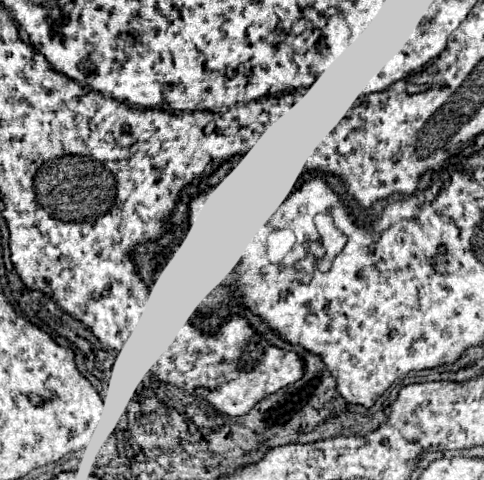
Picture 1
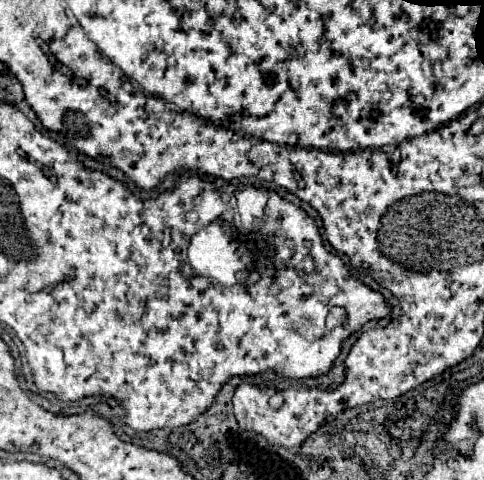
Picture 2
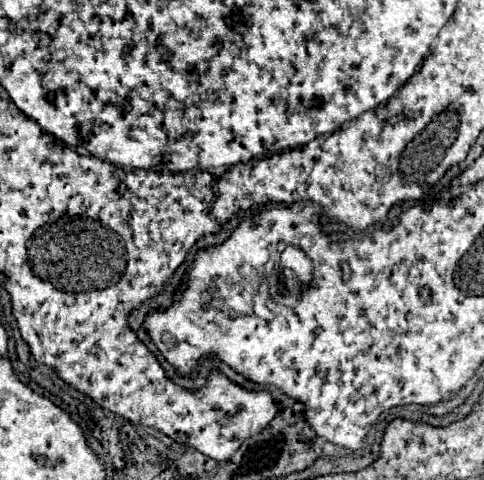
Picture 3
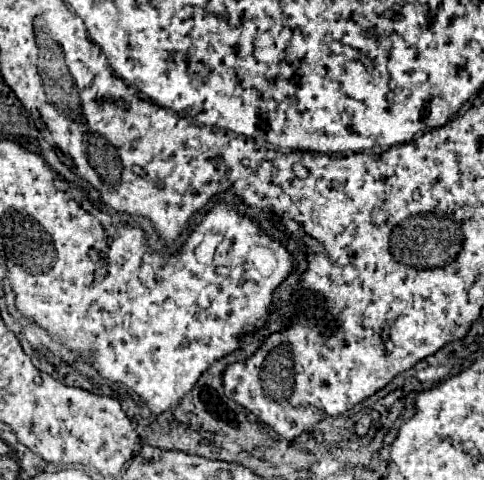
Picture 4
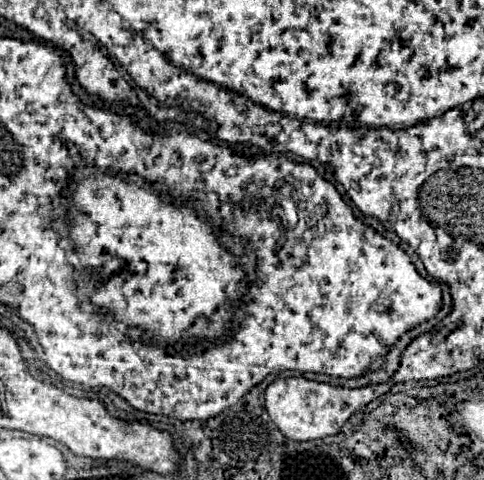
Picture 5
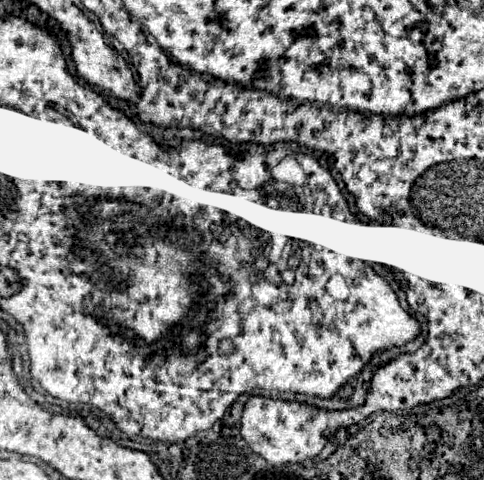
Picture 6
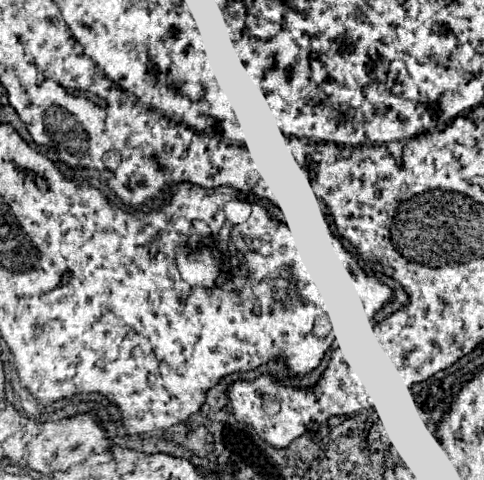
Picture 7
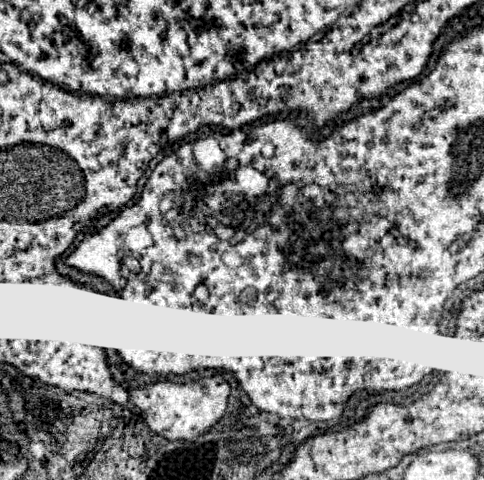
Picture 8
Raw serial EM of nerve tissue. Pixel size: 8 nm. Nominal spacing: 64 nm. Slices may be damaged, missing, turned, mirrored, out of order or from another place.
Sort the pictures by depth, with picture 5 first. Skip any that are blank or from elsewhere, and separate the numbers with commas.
5, 6, 8, 2, 7, 3, 1, 4

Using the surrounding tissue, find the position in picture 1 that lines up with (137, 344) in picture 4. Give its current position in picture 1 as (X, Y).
(391, 333)

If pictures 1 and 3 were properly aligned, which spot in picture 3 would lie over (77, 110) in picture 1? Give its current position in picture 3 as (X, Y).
(75, 176)

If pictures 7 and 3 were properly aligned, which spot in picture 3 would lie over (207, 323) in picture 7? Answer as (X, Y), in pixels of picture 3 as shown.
(291, 340)

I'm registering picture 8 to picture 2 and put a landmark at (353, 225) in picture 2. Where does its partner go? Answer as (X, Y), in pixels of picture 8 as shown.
(111, 180)

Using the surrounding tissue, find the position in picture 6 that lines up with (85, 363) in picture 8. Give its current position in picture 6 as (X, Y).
(384, 379)

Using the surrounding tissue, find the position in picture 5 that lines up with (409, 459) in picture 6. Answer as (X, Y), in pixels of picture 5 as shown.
(432, 428)

